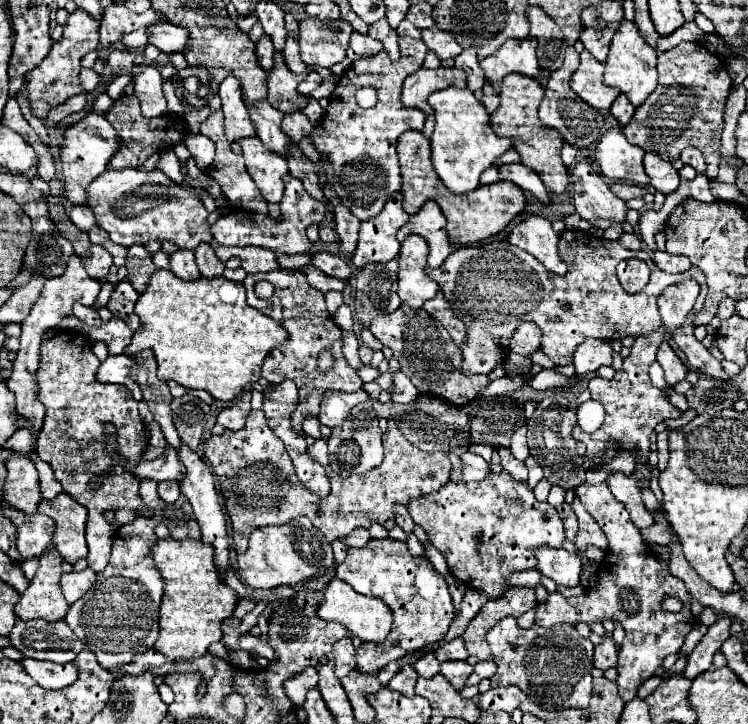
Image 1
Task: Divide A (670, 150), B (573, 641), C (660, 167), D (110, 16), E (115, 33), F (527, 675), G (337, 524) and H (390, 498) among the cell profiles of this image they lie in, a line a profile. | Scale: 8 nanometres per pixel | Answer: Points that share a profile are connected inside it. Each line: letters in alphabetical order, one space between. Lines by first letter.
A
B F
C
D E
G H

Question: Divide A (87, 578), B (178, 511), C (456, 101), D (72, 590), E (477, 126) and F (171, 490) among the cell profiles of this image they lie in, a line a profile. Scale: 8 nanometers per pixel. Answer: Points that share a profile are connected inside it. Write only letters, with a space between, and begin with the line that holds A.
A D
B
C E
F

